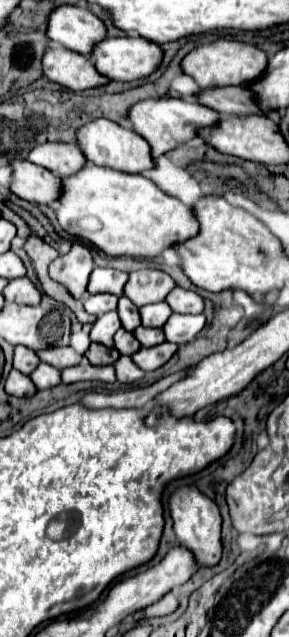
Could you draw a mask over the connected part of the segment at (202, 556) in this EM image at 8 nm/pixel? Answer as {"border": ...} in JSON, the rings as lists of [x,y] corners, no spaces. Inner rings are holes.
{"border":[[[195,486],[177,488],[171,494],[169,500],[171,518],[173,518],[173,530],[177,534],[177,540],[193,554],[195,562],[199,566],[215,566],[221,560],[221,514],[217,504],[201,494]]]}

